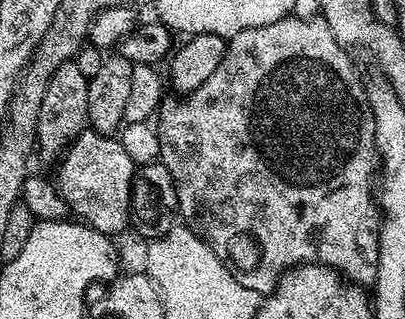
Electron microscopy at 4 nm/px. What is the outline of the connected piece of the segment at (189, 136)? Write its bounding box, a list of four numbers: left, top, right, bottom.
[157,16,381,296]

